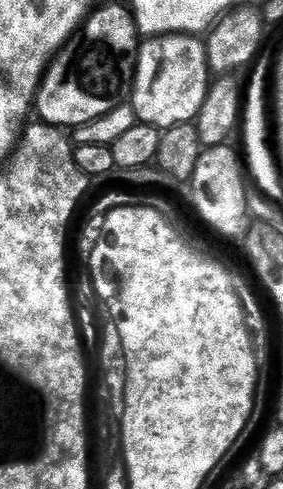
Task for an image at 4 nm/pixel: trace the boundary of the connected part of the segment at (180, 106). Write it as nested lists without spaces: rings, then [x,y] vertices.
[[[162,35],[141,43],[136,54],[136,74],[130,85],[130,103],[139,123],[161,130],[193,123],[209,87],[208,49],[203,39],[195,35]]]

